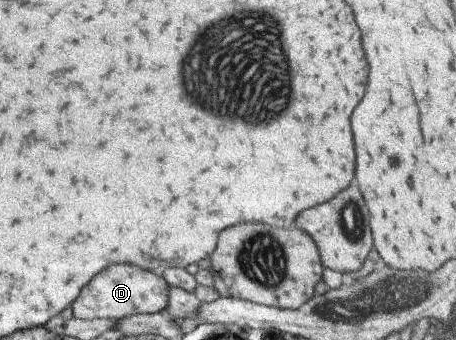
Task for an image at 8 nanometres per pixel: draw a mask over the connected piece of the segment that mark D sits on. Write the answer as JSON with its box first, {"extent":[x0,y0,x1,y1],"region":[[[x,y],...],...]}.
{"extent":[72,265,169,320],"region":[[[111,265],[83,287],[72,303],[73,315],[80,320],[107,318],[121,320],[139,314],[154,314],[166,309],[169,285],[151,270],[130,265]]]}

